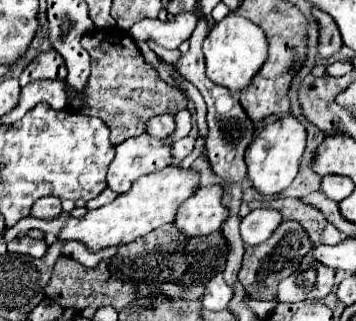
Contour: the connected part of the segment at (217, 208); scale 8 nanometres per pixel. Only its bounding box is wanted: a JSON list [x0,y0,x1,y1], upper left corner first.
[174,186,228,238]

